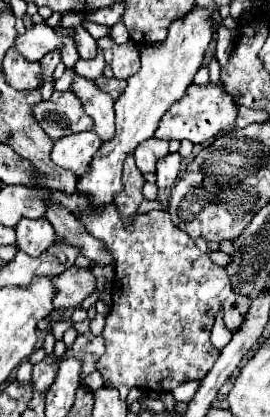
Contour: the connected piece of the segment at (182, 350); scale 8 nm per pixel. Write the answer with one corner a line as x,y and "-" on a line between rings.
53,191
51,199
55,203
61,203
67,207
71,213
75,213
87,231
103,239
107,243
107,251
115,259
115,281
113,281
113,307
111,313
107,315
107,323
103,329
103,339
107,345
105,355
97,361
97,371
103,373
105,377
105,387
113,387
119,391
121,401
127,401
127,395
133,387
139,389
149,389
157,393
167,393
173,391
177,385
185,381
201,381
207,373
209,367
217,361
217,351
211,343
211,327
215,321
215,315
221,307
225,307
225,325
235,331
243,315
249,309
249,299
235,295
231,291
231,281
225,271
225,267
217,267
211,263
211,259
197,249
193,239
185,235
179,227
173,227
169,211
149,211
145,215
135,217
135,229
123,227
115,205
109,205
103,211
87,211
87,197
73,193
73,195
63,195
59,191

